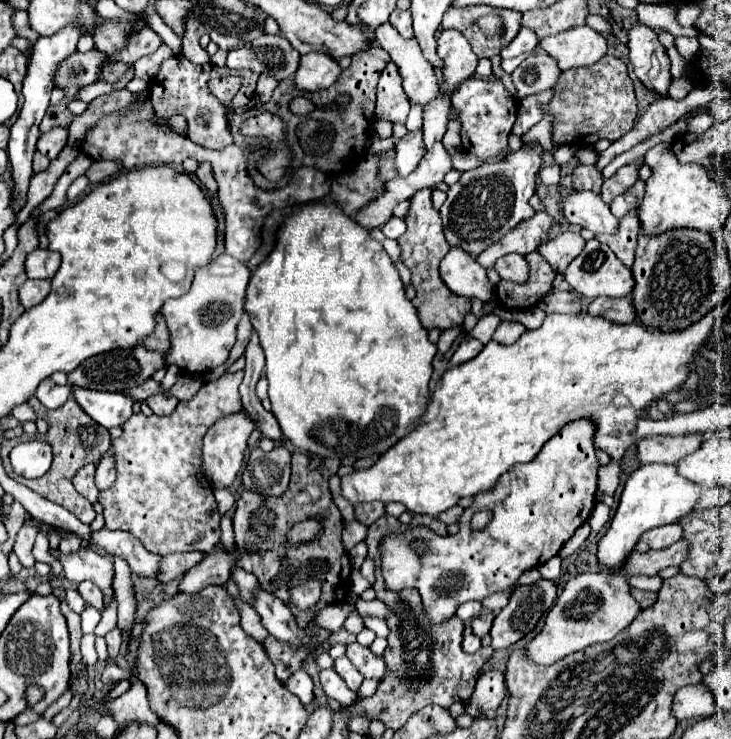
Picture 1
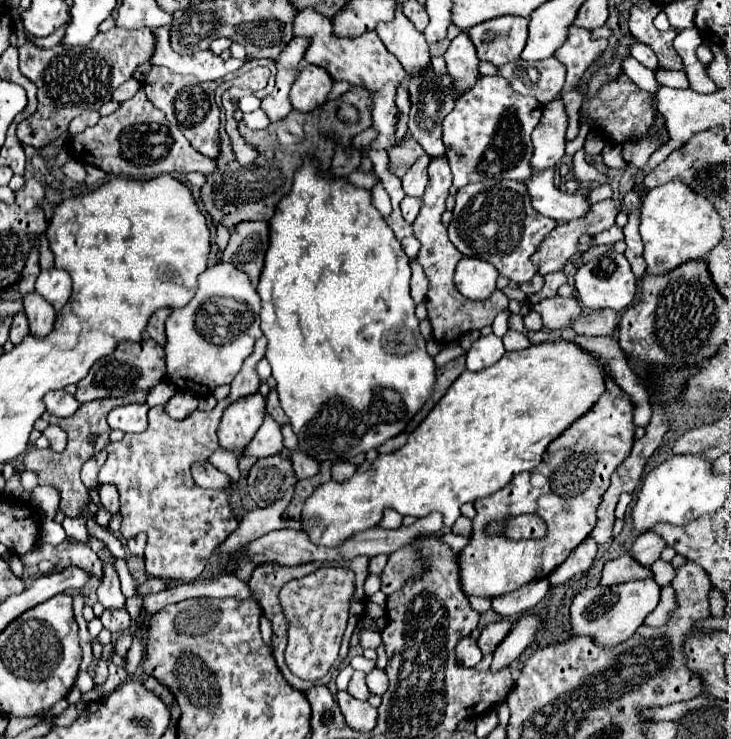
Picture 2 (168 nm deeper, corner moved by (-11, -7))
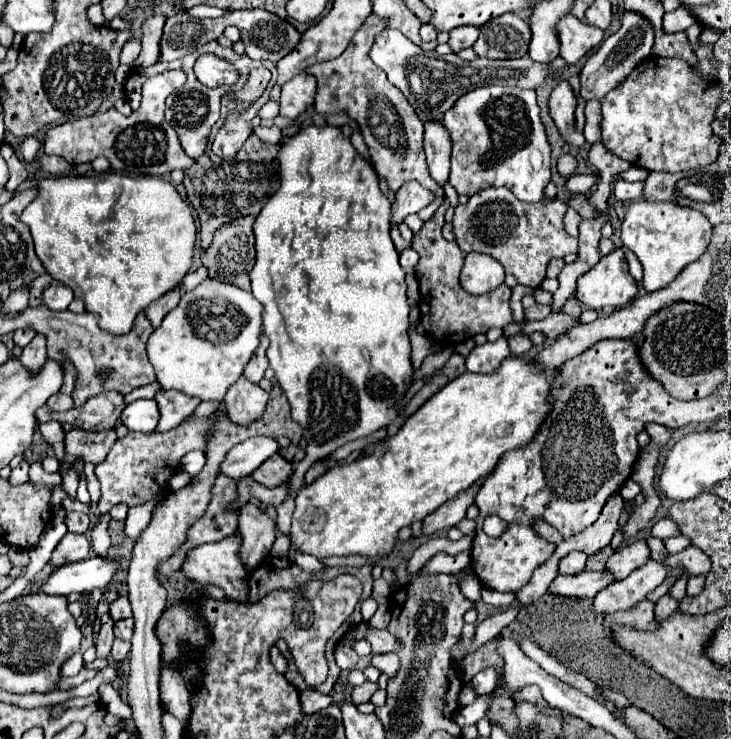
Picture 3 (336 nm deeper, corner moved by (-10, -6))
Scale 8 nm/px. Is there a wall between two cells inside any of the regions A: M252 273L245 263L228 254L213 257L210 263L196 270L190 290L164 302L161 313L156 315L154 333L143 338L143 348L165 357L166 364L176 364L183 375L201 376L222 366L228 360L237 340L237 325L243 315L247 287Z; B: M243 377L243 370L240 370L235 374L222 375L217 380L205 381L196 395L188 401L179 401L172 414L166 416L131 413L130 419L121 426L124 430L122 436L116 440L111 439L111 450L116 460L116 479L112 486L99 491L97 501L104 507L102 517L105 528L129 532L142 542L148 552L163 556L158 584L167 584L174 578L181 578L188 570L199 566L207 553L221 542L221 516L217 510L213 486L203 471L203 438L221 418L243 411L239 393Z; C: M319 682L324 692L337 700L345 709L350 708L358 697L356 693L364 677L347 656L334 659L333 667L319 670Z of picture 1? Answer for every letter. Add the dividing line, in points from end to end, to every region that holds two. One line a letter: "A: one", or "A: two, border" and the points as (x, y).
A: two, border (161, 312), (169, 331), (170, 342), (170, 347), (165, 357)
B: two, border (206, 553), (204, 551), (174, 552), (168, 553), (163, 557)
C: two, border (333, 667), (345, 683), (355, 692)

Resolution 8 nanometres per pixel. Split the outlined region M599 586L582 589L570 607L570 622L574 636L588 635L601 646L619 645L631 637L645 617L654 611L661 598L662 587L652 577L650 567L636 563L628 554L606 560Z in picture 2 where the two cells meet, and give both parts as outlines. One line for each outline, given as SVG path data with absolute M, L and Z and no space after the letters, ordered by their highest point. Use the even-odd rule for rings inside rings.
M628 554L611 560L606 560L601 571L599 586L619 585L635 580L651 577L653 573L650 567L643 567L636 563Z
M652 576L619 585L582 589L575 595L570 607L570 622L574 636L588 635L601 646L619 645L631 637L632 633L644 624L645 617L654 611L661 598L661 590L662 587Z

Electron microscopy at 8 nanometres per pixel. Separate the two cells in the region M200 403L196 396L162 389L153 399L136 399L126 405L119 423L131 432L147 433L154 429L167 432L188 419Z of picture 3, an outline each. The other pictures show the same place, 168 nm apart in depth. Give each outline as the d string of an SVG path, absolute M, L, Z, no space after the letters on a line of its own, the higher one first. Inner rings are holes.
M162 389L153 400L156 400L160 412L157 426L157 430L160 432L167 432L181 424L184 419L188 419L188 416L193 414L201 403L196 396L189 396L189 394L174 389Z
M136 399L120 413L119 423L131 432L147 433L157 429L160 412L156 400Z

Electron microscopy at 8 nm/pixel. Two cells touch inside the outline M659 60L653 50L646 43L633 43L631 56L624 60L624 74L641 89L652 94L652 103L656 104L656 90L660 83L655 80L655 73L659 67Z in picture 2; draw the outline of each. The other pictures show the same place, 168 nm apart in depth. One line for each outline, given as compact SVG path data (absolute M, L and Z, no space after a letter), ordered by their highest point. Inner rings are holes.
M633 43L633 46L631 46L631 57L635 58L636 61L639 61L643 67L650 71L654 72L659 68L657 56L646 43Z
M626 57L623 64L624 74L641 89L652 94L652 103L656 104L656 90L660 87L660 83L655 80L655 73L646 67L643 67L639 61L633 57Z

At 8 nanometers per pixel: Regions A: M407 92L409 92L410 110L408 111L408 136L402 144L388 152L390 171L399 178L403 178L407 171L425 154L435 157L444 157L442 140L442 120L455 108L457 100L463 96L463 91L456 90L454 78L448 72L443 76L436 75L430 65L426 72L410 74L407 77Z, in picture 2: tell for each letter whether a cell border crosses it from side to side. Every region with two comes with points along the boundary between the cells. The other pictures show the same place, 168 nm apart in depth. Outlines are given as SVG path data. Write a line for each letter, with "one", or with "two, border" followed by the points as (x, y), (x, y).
A: two, border (409, 135), (418, 144), (426, 153)

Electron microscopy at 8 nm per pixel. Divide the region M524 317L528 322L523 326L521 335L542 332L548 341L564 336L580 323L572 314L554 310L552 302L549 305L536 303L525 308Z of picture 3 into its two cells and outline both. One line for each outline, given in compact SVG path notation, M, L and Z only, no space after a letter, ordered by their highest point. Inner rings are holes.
M552 302L549 305L536 303L533 306L525 308L524 317L527 321L538 321L551 316L553 313Z
M554 310L554 313L551 316L547 316L547 318L538 321L528 321L520 333L521 335L530 335L535 331L542 332L548 341L552 341L559 336L564 336L570 329L578 326L579 323L580 320L574 318L572 314Z

